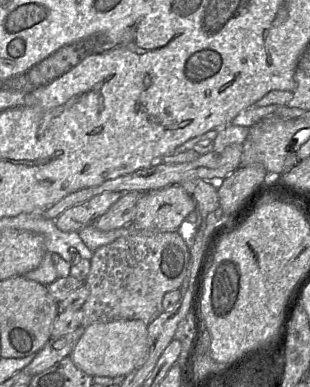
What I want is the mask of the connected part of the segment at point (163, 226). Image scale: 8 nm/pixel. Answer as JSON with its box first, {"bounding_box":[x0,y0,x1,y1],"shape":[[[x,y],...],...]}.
{"bounding_box":[132,185,195,231],"shape":[[[180,185],[167,186],[142,194],[135,206],[132,226],[140,231],[178,231],[195,209],[195,201]]]}

